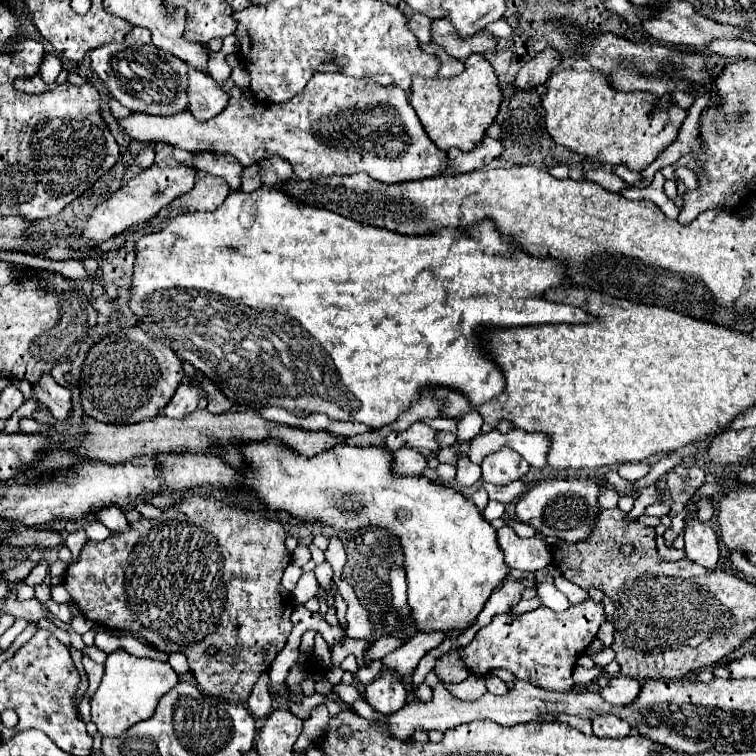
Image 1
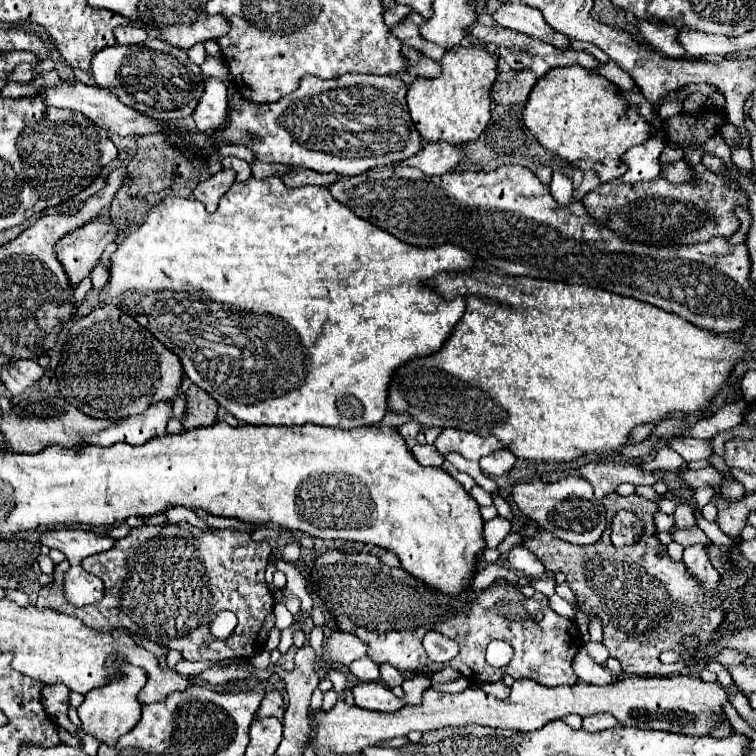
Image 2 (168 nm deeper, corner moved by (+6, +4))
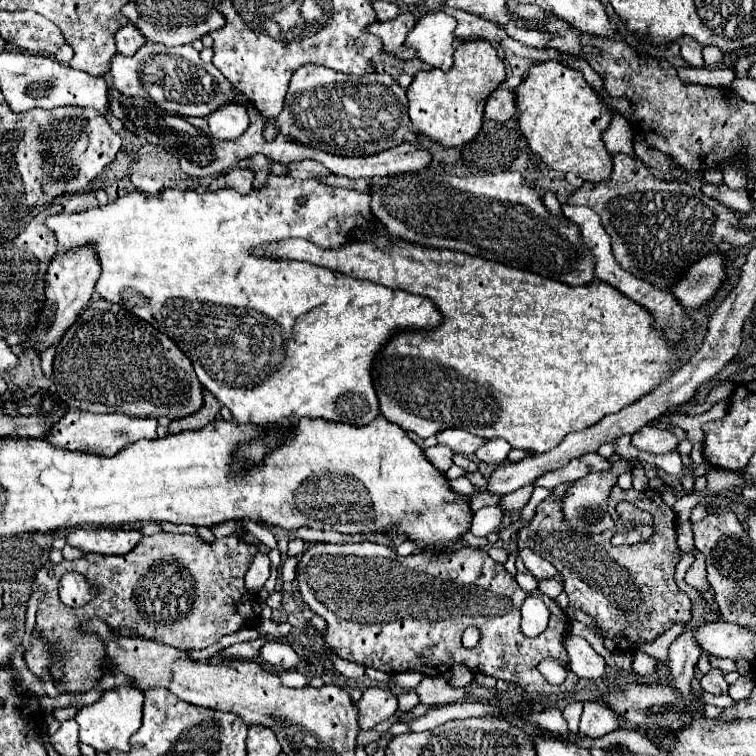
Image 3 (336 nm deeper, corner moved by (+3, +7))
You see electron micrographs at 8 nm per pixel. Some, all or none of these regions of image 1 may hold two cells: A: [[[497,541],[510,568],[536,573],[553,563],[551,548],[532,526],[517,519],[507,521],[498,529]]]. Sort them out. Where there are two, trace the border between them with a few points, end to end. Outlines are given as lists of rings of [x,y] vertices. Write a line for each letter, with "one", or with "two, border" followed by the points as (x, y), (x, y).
A: two, border (505, 524), (509, 525), (520, 537), (536, 536)

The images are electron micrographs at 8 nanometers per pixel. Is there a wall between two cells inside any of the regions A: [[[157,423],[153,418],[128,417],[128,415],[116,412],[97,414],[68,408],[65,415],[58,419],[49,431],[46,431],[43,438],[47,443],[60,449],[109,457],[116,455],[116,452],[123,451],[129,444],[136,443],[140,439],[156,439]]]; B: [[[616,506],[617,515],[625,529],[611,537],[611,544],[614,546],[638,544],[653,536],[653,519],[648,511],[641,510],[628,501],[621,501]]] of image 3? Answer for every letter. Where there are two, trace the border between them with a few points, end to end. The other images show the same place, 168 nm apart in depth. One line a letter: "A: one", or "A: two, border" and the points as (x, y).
A: one
B: one

